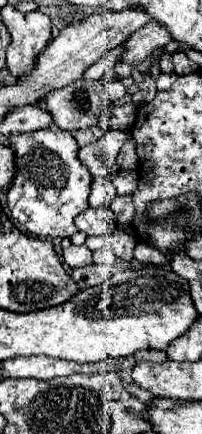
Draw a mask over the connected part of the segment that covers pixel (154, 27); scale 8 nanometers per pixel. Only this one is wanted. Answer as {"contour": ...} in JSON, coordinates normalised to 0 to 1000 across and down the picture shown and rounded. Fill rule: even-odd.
{"contour":[[[748,48],[708,67],[658,76],[658,85],[639,85],[609,99],[619,104],[619,122],[609,122],[599,141],[678,154],[728,127],[748,127],[757,113],[817,108],[837,94],[847,94],[837,71],[807,58],[777,58],[767,48]]]}

